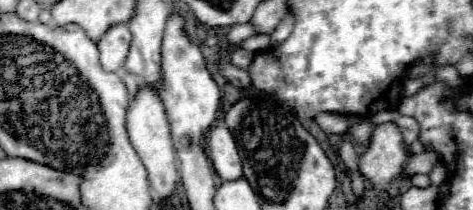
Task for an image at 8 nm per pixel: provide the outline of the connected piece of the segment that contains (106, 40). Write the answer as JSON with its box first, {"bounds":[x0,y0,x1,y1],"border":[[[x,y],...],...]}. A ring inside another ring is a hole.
{"bounds":[98,23,130,71],"border":[[[124,23],[112,25],[104,37],[98,41],[98,51],[100,51],[100,65],[106,71],[118,71],[128,55],[130,47],[130,31]]]}

